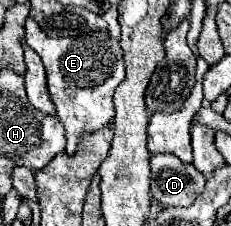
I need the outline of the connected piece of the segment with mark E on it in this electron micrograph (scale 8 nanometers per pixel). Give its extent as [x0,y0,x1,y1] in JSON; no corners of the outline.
[25,18,125,154]

